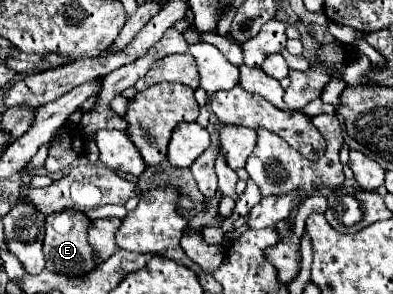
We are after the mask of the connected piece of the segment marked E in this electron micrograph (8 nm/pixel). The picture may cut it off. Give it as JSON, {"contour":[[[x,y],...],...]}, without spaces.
{"contour":[[[60,211],[46,217],[46,237],[44,237],[44,255],[46,255],[46,269],[68,277],[84,277],[98,267],[96,249],[88,243],[88,231],[92,227],[92,219],[78,211]]]}

